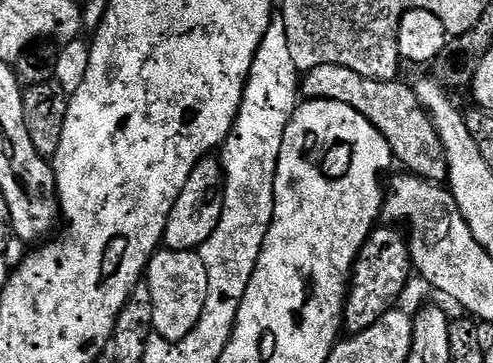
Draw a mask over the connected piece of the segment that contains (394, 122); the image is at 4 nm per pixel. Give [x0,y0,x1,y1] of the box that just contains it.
[301,66,443,164]

